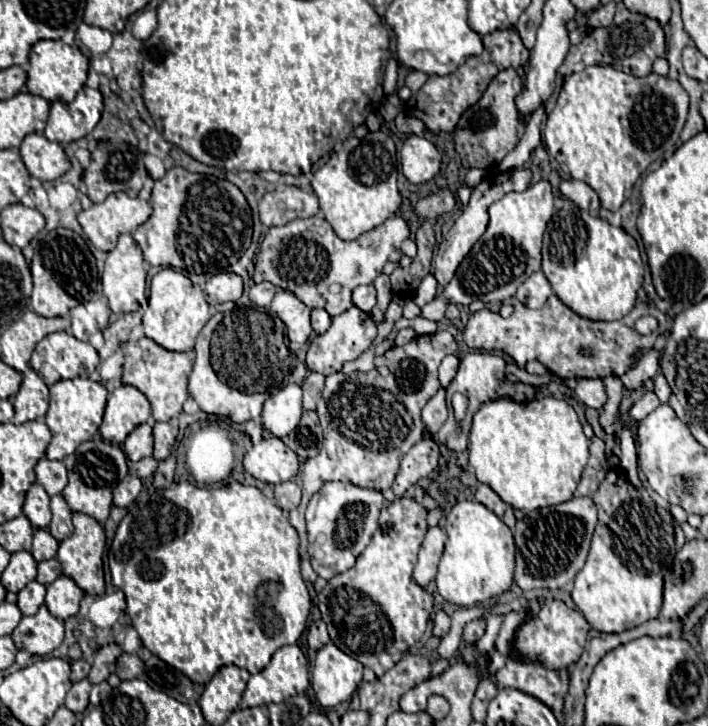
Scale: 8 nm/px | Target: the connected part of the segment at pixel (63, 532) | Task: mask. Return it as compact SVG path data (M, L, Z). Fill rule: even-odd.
M54 495L50 499L50 511L52 511L52 523L50 523L50 533L56 541L62 541L72 535L74 525L72 525L72 511L66 505L62 495Z

